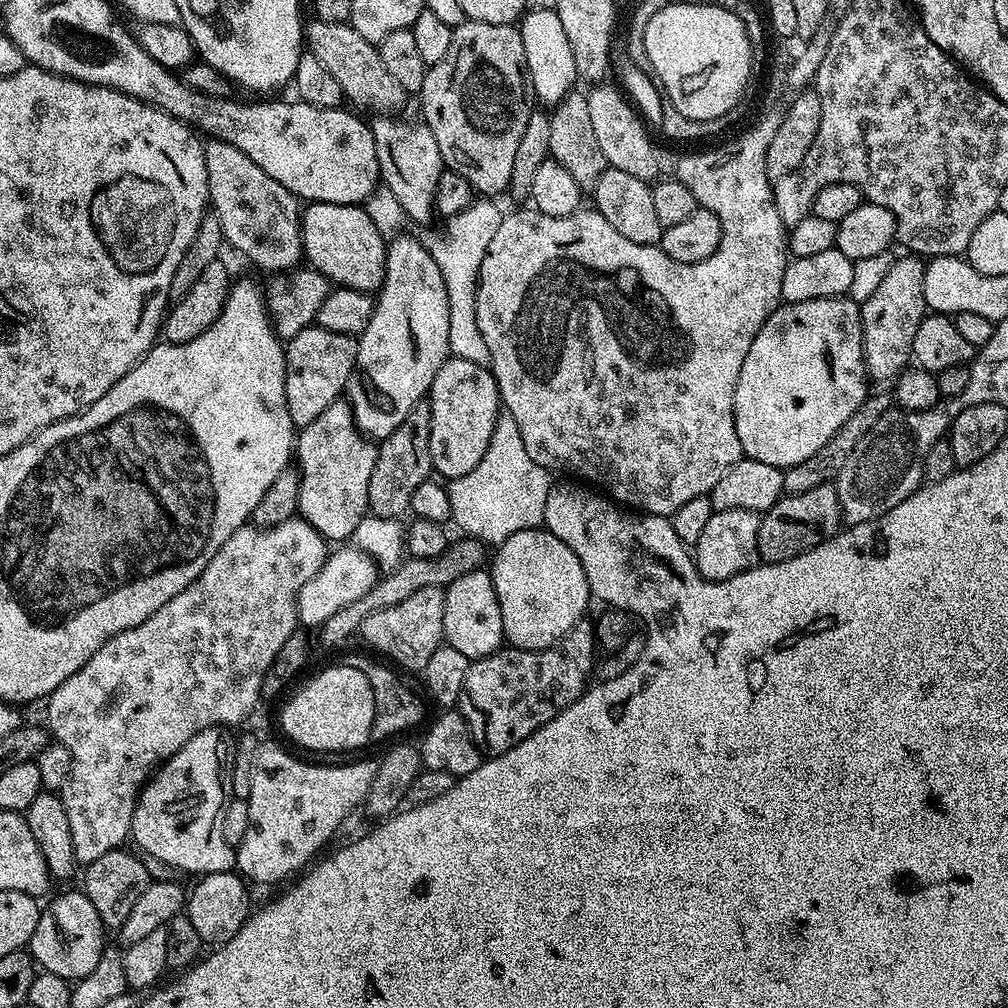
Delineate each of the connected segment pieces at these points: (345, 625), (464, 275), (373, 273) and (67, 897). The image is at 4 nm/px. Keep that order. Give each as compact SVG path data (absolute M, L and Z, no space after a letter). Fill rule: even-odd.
M471 538L459 539L453 539L448 548L442 554L438 554L438 558L401 559L400 565L391 569L387 574L381 575L375 586L366 594L362 594L362 598L358 598L358 602L350 602L350 606L342 606L342 610L326 618L326 622L318 632L321 642L340 644L343 640L350 639L352 635L355 637L359 633L362 622L367 616L378 610L386 610L386 606L398 606L398 602L410 598L414 590L422 590L426 586L445 589L450 582L454 582L454 578L462 578L462 574L470 574L483 569L486 564L485 545Z
M476 198L462 214L447 217L441 232L432 232L423 237L429 254L442 270L442 278L446 282L446 294L450 306L450 342L448 350L452 356L469 360L485 366L490 362L490 350L486 350L486 341L482 339L482 330L478 330L478 314L476 313L476 286L480 282L480 267L486 254L486 246L490 246L498 226L502 226L506 215L505 209L496 205L492 198Z
M309 203L299 218L300 242L304 247L303 259L333 285L372 294L384 282L384 263L388 249L386 236L380 233L379 226L372 221L372 216L366 209L359 204Z
M83 891L64 892L41 907L27 951L43 971L75 982L86 978L98 966L98 958L102 958L106 947L104 935L106 929L98 910L94 910L94 902Z

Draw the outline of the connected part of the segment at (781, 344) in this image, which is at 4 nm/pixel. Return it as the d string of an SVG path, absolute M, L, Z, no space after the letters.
M831 296L830 298L818 298L810 302L794 302L793 304L781 303L774 314L758 330L753 344L750 346L750 354L746 354L746 362L742 362L742 374L738 374L738 386L734 390L734 426L738 430L738 442L742 446L744 456L749 460L758 462L770 462L770 466L778 466L785 469L794 466L798 462L806 462L813 454L818 454L830 438L846 421L850 414L862 406L862 402L870 394L869 381L866 379L864 370L864 343L862 342L862 322L860 321L860 304L842 296Z

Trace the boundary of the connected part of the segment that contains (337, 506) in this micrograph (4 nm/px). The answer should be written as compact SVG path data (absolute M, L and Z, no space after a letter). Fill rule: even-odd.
M344 398L326 406L314 422L299 429L294 440L294 464L300 473L298 516L325 541L344 542L347 536L355 537L362 518L369 515L368 491L376 449L377 445L357 426L352 406Z

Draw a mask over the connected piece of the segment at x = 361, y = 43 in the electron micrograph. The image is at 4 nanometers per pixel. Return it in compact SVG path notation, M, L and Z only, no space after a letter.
M315 18L309 20L304 29L307 51L312 52L314 58L326 66L326 70L330 70L330 75L336 79L338 86L342 86L344 99L349 105L357 104L352 105L357 109L373 108L373 113L376 114L403 113L400 111L404 108L405 90L398 86L396 79L387 72L386 66L382 66L377 45L362 38L362 34L358 34L351 23L322 22Z

